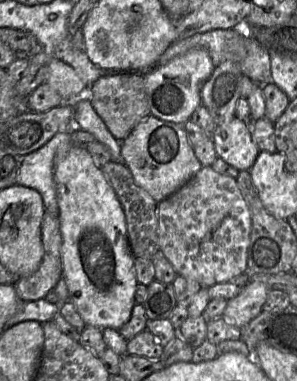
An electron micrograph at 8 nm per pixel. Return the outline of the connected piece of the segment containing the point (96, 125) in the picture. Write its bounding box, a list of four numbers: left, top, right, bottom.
[74,99,123,162]

